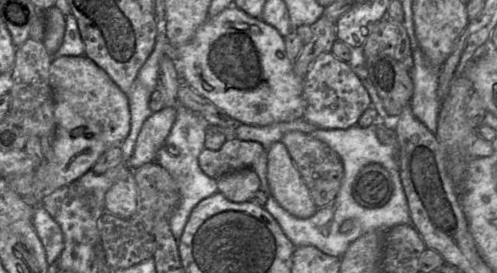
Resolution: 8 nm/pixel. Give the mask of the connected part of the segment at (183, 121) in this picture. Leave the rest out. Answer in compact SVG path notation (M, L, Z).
M178 104L176 120L164 145L158 150L156 155L155 161L170 173L181 195L180 205L169 219L170 229L176 240L181 238L194 207L203 199L218 192L217 180L207 176L198 163L198 157L205 148L206 129L208 126L200 113L195 113L187 107Z

